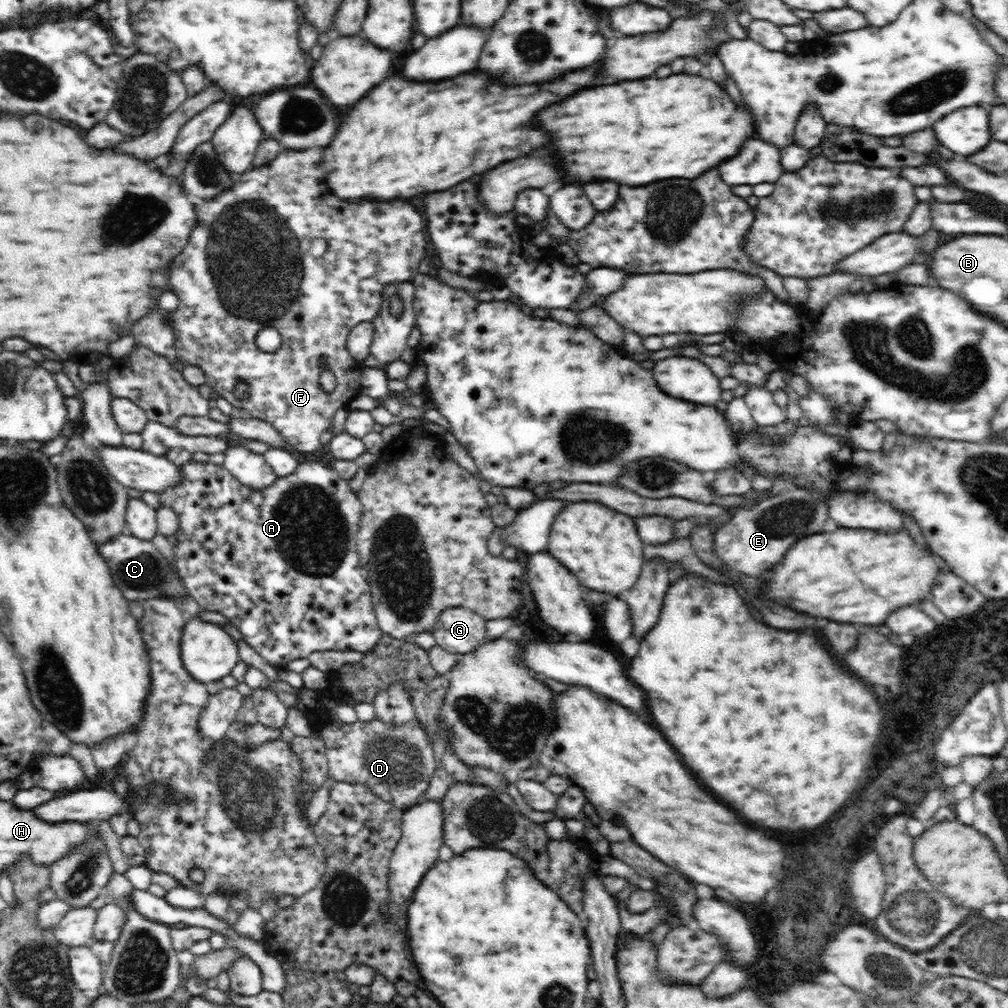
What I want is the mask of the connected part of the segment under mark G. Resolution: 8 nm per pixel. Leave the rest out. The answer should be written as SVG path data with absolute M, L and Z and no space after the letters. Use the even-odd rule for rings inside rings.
M448 608L433 624L430 632L436 639L436 645L460 656L474 652L484 644L486 621L468 608Z

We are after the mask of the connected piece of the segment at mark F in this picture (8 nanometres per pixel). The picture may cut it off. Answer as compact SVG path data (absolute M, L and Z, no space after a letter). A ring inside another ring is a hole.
M313 146L304 152L294 152L293 149L282 151L267 165L254 167L240 175L238 182L234 182L228 190L224 190L224 196L220 196L218 204L216 198L206 200L202 204L196 204L196 212L200 212L200 224L192 230L192 238L188 240L188 246L182 250L176 260L172 260L170 268L170 292L178 297L178 307L170 313L173 323L175 340L175 357L184 365L200 367L205 372L207 385L214 390L215 397L225 398L236 410L247 410L255 419L260 419L276 428L276 431L284 437L284 441L294 453L313 453L321 448L320 436L329 428L337 410L348 408L350 400L361 393L360 366L357 360L352 359L347 349L349 332L357 324L364 321L372 321L378 316L383 305L384 289L391 284L410 282L413 273L418 270L420 262L425 258L426 244L428 244L427 232L424 227L424 218L416 207L402 199L396 199L389 203L368 202L362 204L346 204L340 202L334 194L330 194L320 168L320 152L322 146ZM262 327L272 327L278 330L282 342L280 348L274 352L266 352L256 344L256 335ZM326 356L326 362L334 373L336 384L332 391L324 391L320 385L320 362L318 358ZM238 382L245 382L250 386L249 399L238 401L234 397L234 386Z

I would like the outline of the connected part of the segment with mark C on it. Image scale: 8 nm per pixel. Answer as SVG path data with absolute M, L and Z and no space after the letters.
M126 532L98 544L100 556L107 562L116 588L123 592L124 598L145 601L158 596L177 599L188 594L182 578L170 568L164 556L154 547L152 541L140 540Z

